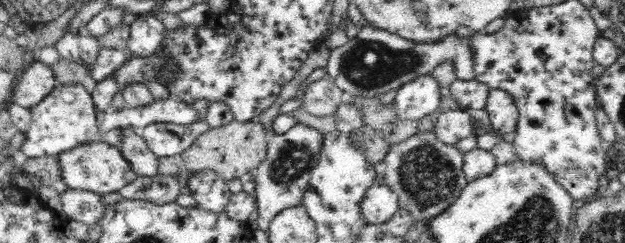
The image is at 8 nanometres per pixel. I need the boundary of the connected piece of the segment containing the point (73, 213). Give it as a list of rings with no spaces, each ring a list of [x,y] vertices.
[[[67,189],[61,194],[61,204],[64,217],[87,226],[99,224],[109,207],[104,205],[102,195],[79,189]]]

